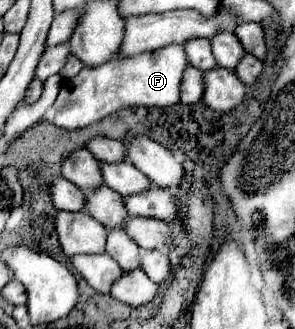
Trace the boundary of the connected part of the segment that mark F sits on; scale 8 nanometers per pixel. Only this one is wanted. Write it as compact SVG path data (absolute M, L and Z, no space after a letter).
M173 44L159 48L157 52L145 52L145 56L111 60L95 68L85 66L73 80L63 82L59 96L53 104L53 124L65 130L75 130L85 128L127 106L173 106L179 102L179 82L187 64L189 62L185 58L183 46Z

